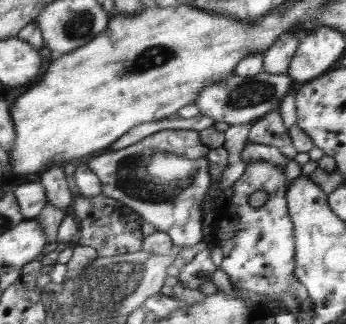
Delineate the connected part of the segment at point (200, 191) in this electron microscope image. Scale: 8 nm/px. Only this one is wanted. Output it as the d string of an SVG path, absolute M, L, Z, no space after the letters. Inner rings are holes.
M160 130L127 148L95 154L84 163L100 178L105 196L132 208L184 249L203 238L201 205L213 189L207 158L211 150L209 142L201 142L201 130Z

